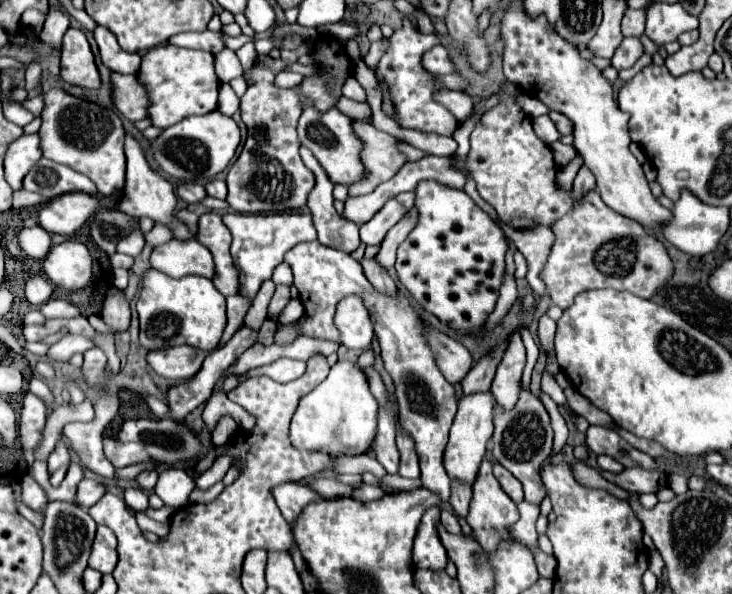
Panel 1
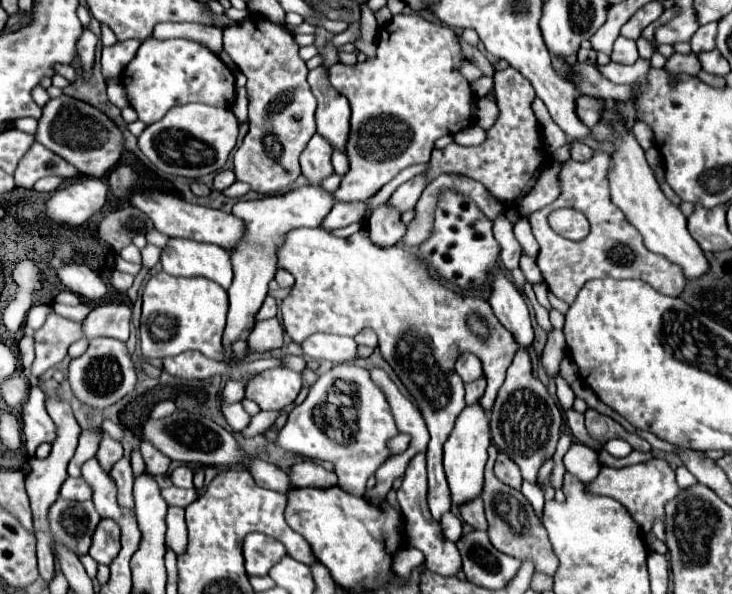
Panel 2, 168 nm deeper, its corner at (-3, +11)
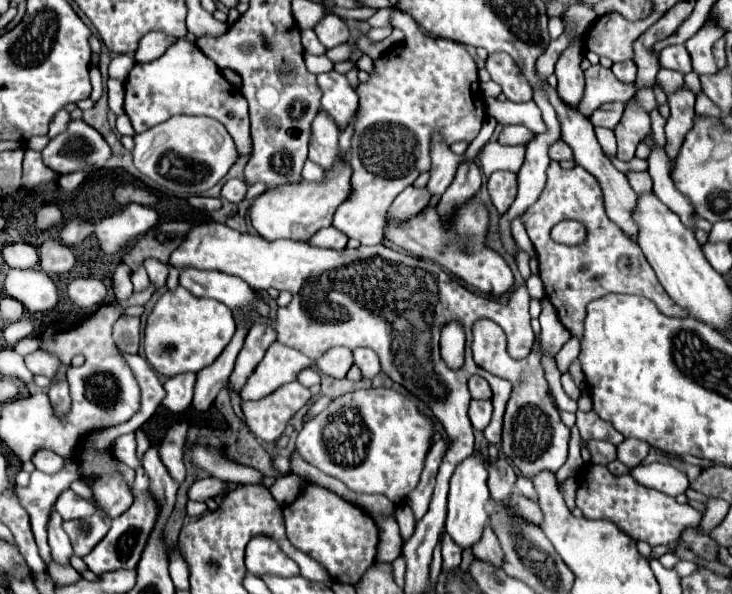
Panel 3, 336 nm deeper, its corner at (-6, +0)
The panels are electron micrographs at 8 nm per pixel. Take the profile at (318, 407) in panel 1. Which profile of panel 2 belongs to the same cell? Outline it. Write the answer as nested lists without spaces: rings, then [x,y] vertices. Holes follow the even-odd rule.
[[[335,365],[313,383],[307,399],[289,413],[275,443],[287,451],[333,463],[339,487],[363,497],[367,479],[393,455],[387,441],[395,435],[399,429],[385,393],[371,381],[369,371],[359,365]]]

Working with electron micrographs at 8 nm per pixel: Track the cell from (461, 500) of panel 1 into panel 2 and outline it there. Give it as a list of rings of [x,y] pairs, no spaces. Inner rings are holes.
[[[479,497],[477,501],[471,501],[469,505],[461,505],[459,513],[461,513],[461,519],[463,519],[465,523],[469,523],[473,529],[487,531],[487,519],[485,519],[483,499],[481,499],[481,497]]]

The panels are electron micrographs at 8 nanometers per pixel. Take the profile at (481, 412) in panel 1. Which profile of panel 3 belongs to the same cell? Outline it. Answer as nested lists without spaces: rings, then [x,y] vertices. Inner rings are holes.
[[[472,452],[470,458],[462,460],[456,466],[456,472],[450,480],[450,494],[448,494],[448,518],[446,518],[446,532],[454,538],[454,542],[462,548],[472,546],[480,540],[482,528],[488,524],[488,500],[490,492],[486,486],[488,470],[486,470],[486,458],[480,452]]]

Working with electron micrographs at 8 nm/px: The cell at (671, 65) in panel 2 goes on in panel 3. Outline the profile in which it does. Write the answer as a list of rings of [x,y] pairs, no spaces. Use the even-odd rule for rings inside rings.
[[[684,84],[676,92],[670,92],[666,98],[670,106],[670,118],[666,122],[666,154],[670,160],[674,160],[686,132],[692,128],[694,92]]]

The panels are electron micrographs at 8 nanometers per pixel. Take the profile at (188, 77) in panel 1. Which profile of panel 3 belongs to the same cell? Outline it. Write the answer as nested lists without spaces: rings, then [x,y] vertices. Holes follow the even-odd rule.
[[[178,40],[174,42],[164,56],[158,60],[146,62],[146,64],[136,64],[132,72],[128,74],[126,82],[126,96],[124,96],[124,110],[132,120],[132,126],[136,134],[166,122],[168,118],[176,114],[194,114],[194,116],[210,116],[216,118],[226,126],[230,136],[236,142],[236,148],[240,154],[250,154],[252,152],[252,142],[250,142],[250,124],[248,124],[248,104],[242,92],[232,86],[216,68],[196,44],[188,40]]]

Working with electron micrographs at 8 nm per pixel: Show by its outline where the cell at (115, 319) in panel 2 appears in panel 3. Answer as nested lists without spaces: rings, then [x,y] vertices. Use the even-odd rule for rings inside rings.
[[[120,316],[112,326],[112,338],[122,352],[136,354],[140,344],[140,318]]]

